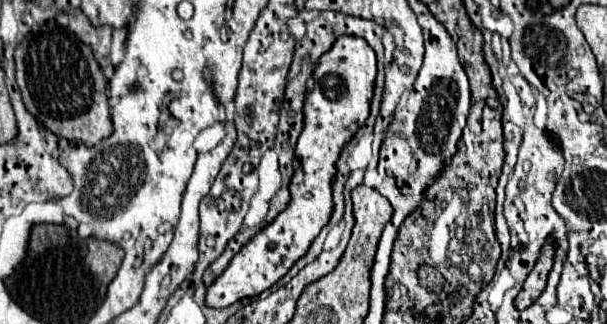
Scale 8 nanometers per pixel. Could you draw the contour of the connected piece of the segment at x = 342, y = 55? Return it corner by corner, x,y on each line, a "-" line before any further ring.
339,36
313,70
313,88
303,102
303,130
295,144
297,168
293,172
289,194
291,200
277,218
255,234
229,262
221,276
207,288
205,304
209,308
227,308
237,300
251,298
271,288
289,268
309,250
321,228
333,212
331,182
335,178
335,162
341,148
359,130
359,120
367,120
373,96
377,60
373,48
357,36

